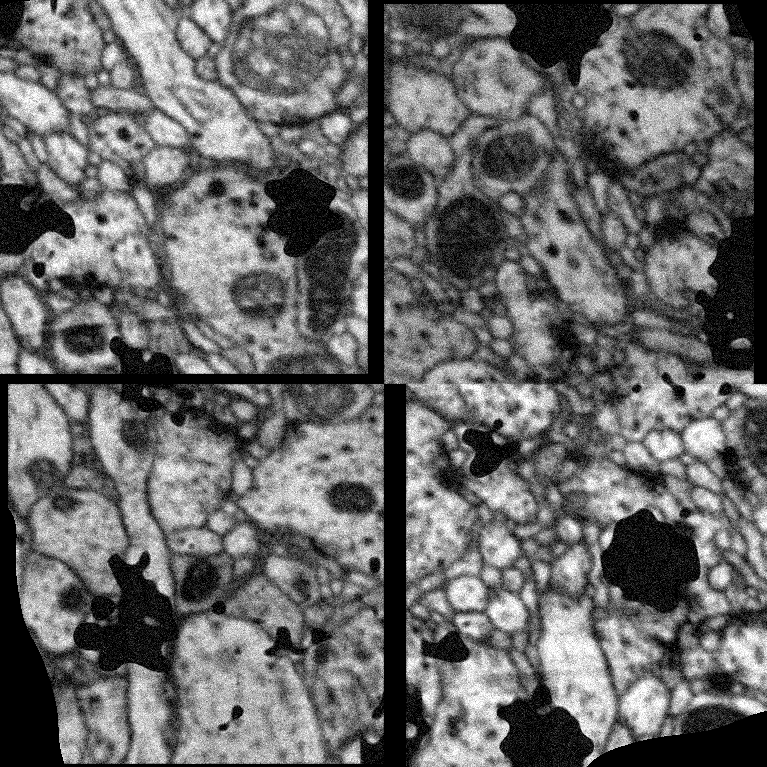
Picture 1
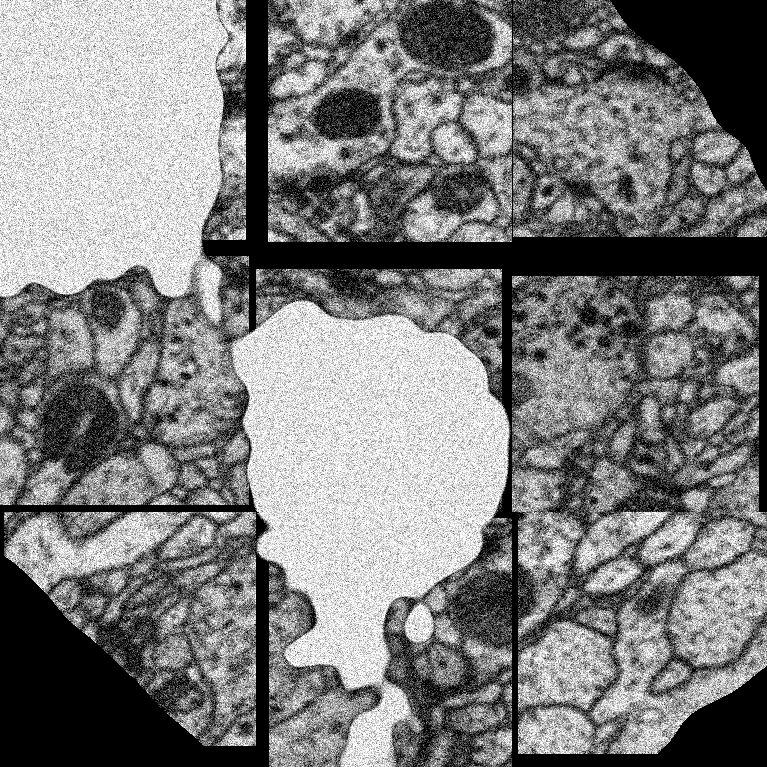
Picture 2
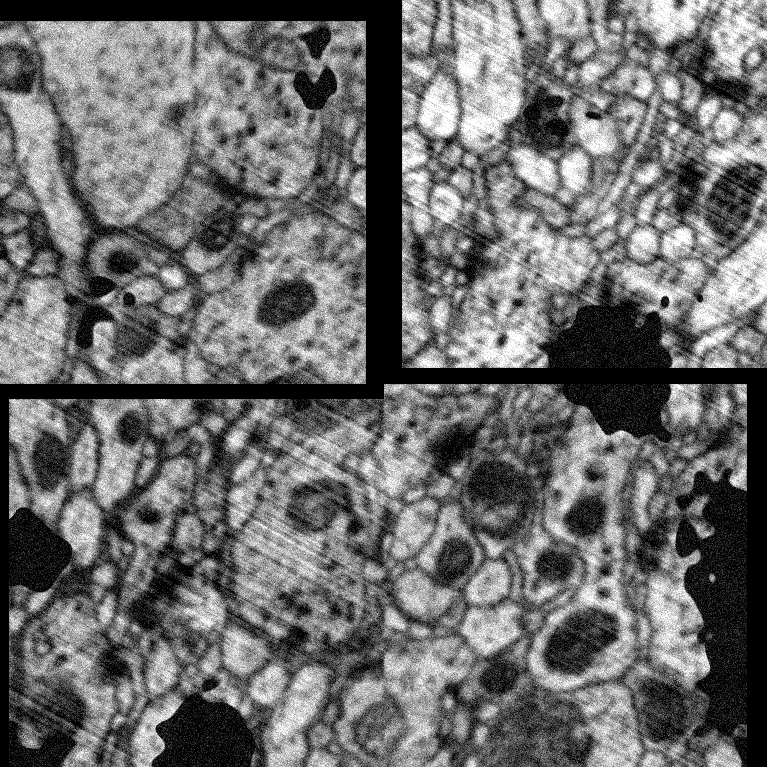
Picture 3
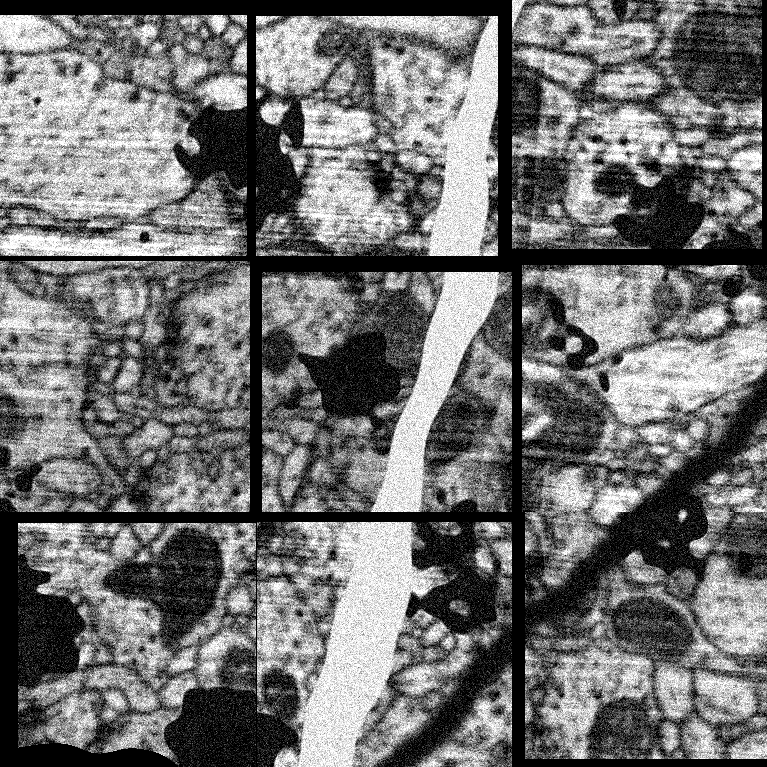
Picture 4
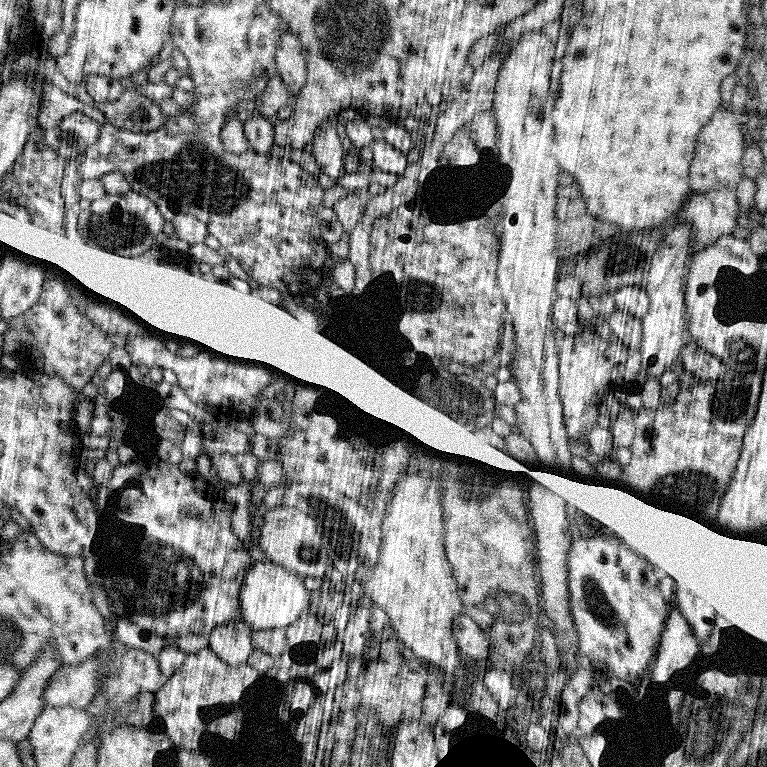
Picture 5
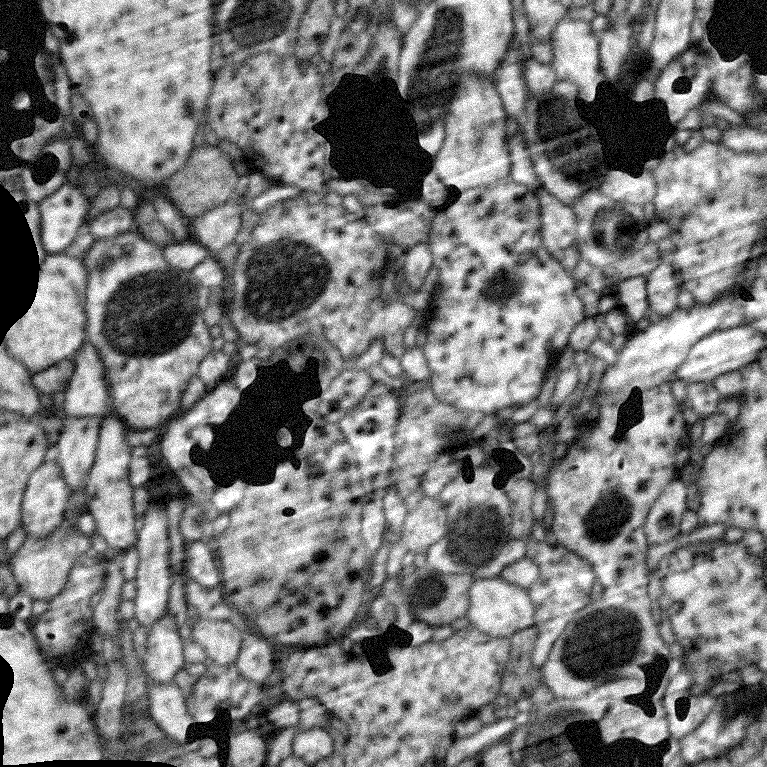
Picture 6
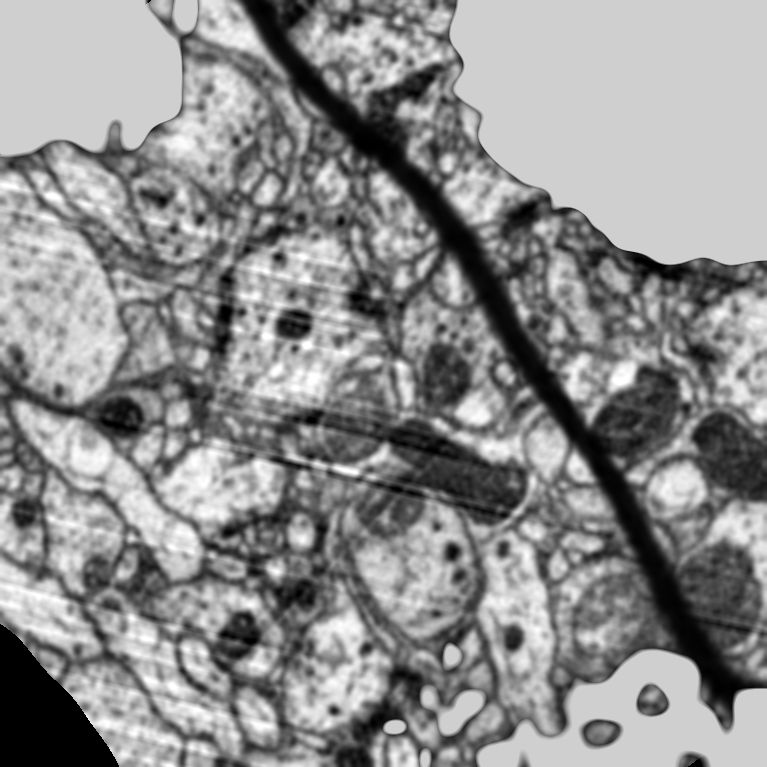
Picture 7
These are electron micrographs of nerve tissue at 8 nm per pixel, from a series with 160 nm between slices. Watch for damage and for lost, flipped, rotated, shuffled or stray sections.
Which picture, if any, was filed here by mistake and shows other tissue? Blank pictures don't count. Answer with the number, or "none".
none

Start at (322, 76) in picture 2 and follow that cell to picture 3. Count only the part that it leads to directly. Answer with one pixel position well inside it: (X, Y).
(646, 483)

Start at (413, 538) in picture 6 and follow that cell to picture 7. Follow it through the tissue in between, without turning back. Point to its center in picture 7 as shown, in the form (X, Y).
(551, 439)

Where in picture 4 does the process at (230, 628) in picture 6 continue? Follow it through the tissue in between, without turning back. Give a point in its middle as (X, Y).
(714, 319)

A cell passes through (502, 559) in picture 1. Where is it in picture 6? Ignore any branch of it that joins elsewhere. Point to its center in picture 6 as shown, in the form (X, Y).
(419, 261)

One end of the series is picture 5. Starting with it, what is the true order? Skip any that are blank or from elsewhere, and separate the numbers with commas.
5, 4, 7, 1, 3, 2, 6

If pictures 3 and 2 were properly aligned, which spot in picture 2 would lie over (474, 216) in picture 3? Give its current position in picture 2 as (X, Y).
(215, 422)

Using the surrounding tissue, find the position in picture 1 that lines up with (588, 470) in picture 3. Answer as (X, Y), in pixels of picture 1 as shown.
(561, 241)

